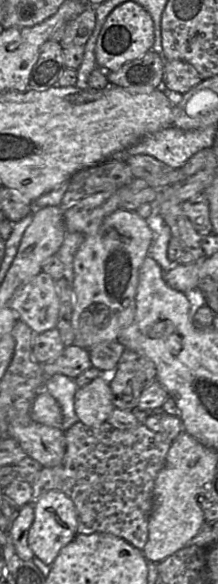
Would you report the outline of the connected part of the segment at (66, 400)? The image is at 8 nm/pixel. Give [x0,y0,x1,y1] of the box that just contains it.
[45,374,79,432]

